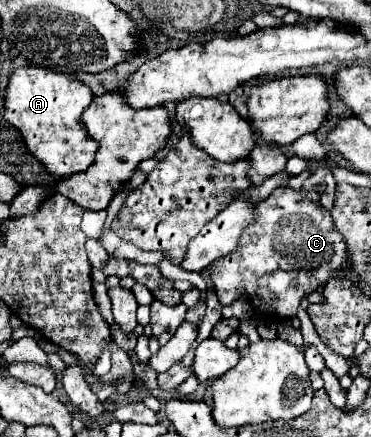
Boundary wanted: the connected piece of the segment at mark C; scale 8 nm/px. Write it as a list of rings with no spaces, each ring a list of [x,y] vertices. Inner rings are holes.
[[[324,182],[311,188],[277,188],[267,200],[257,202],[255,224],[249,226],[237,252],[219,258],[209,266],[211,282],[223,306],[245,294],[261,318],[291,318],[309,286],[323,284],[345,266],[345,246],[333,227],[329,211],[319,202]]]

